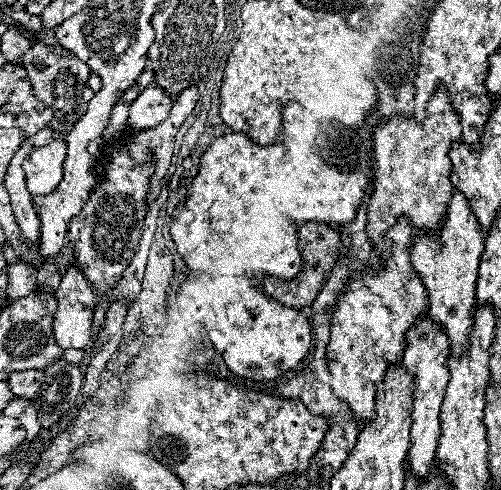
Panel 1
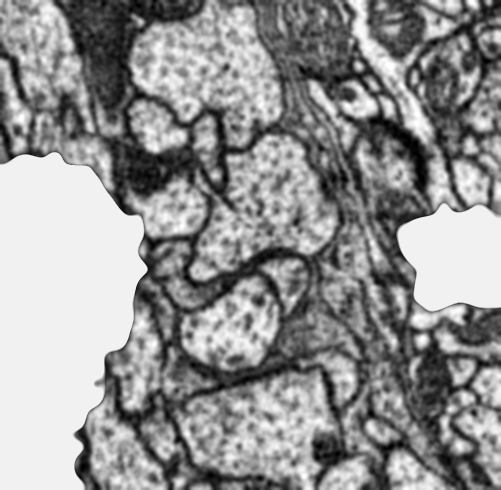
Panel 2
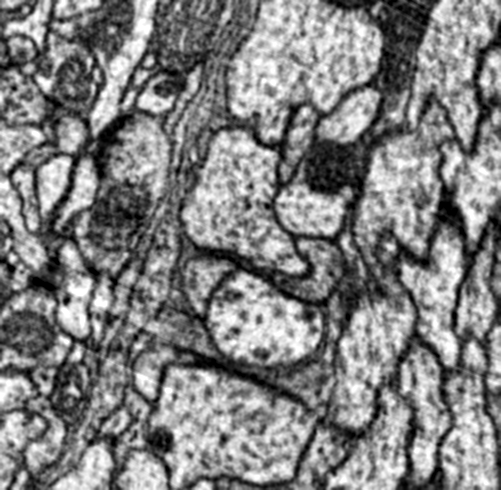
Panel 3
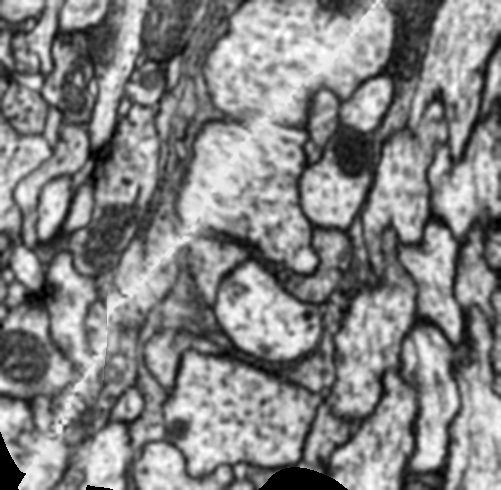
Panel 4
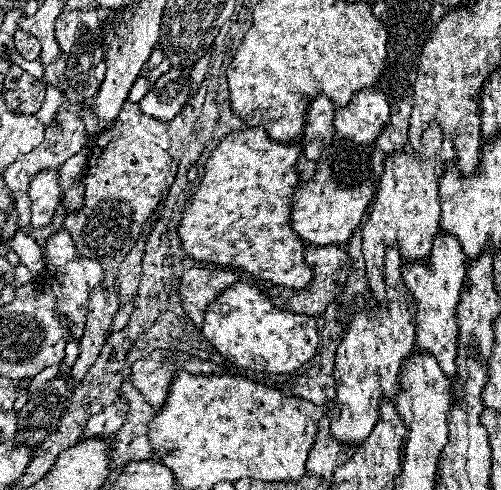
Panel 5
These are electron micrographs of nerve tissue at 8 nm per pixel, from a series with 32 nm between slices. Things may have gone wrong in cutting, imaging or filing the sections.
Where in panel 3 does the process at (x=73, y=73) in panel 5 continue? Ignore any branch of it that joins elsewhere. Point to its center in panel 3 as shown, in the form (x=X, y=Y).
(x=64, y=73)

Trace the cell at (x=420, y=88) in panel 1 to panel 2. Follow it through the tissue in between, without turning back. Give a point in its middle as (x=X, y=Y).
(x=30, y=27)

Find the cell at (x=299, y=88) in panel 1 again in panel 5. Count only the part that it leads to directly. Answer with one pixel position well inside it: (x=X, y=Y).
(x=305, y=38)

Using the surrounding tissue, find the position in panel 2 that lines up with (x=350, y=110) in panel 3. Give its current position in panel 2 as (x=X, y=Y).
(x=157, y=123)

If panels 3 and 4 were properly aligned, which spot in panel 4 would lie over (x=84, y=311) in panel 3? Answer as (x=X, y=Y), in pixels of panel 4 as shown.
(x=79, y=333)

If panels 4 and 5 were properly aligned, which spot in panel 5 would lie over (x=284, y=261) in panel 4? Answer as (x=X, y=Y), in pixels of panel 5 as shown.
(x=273, y=279)

